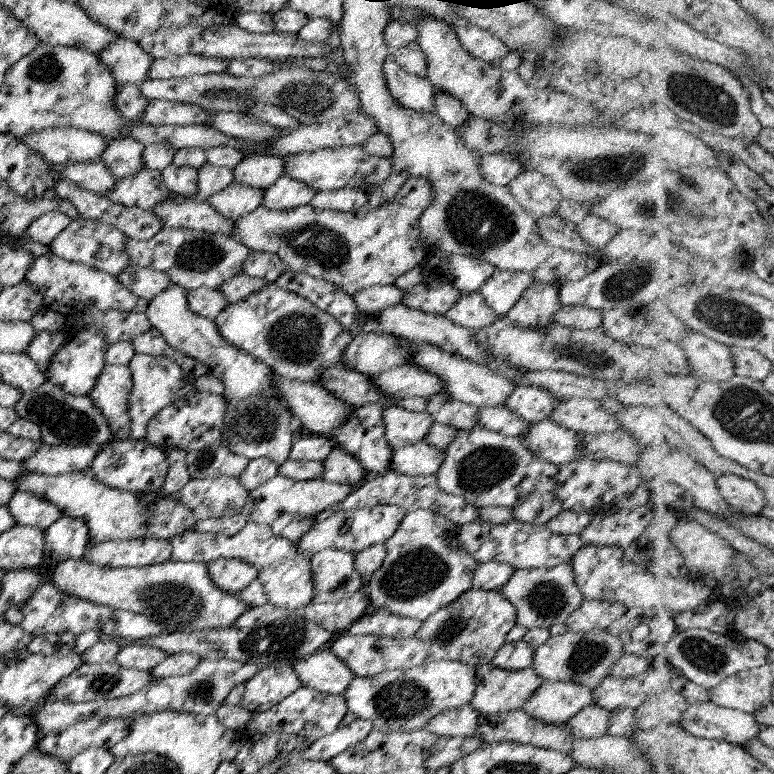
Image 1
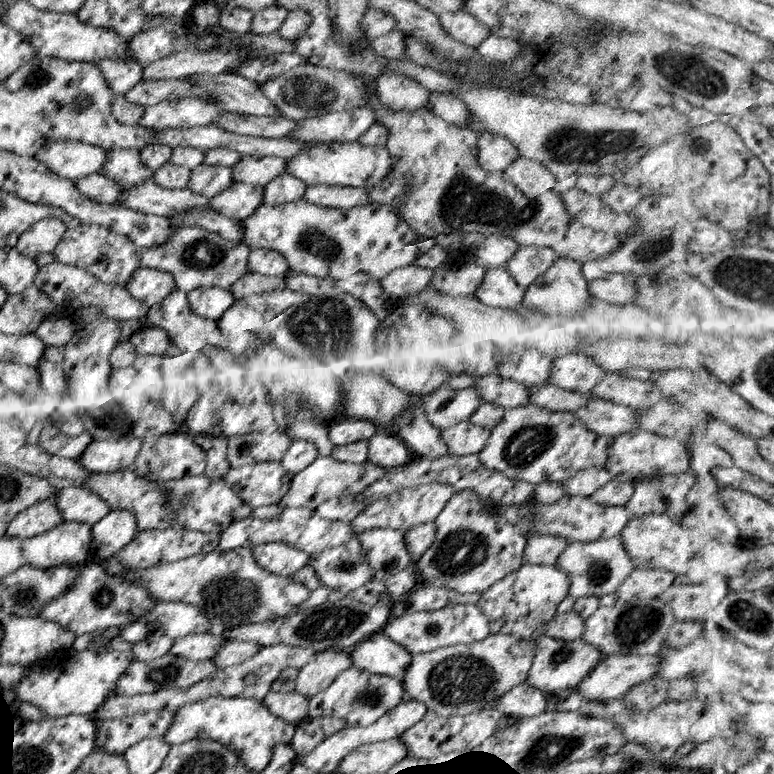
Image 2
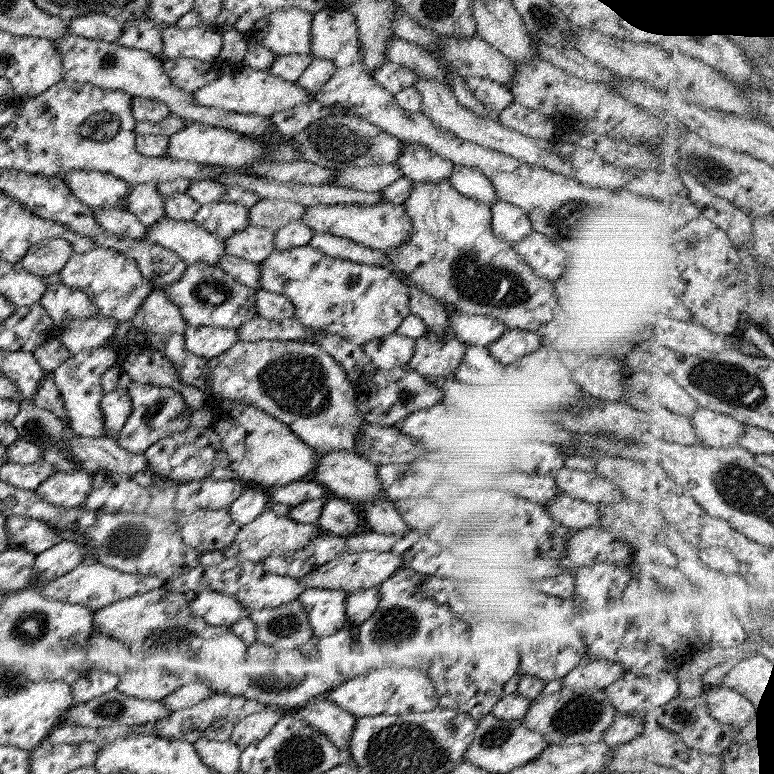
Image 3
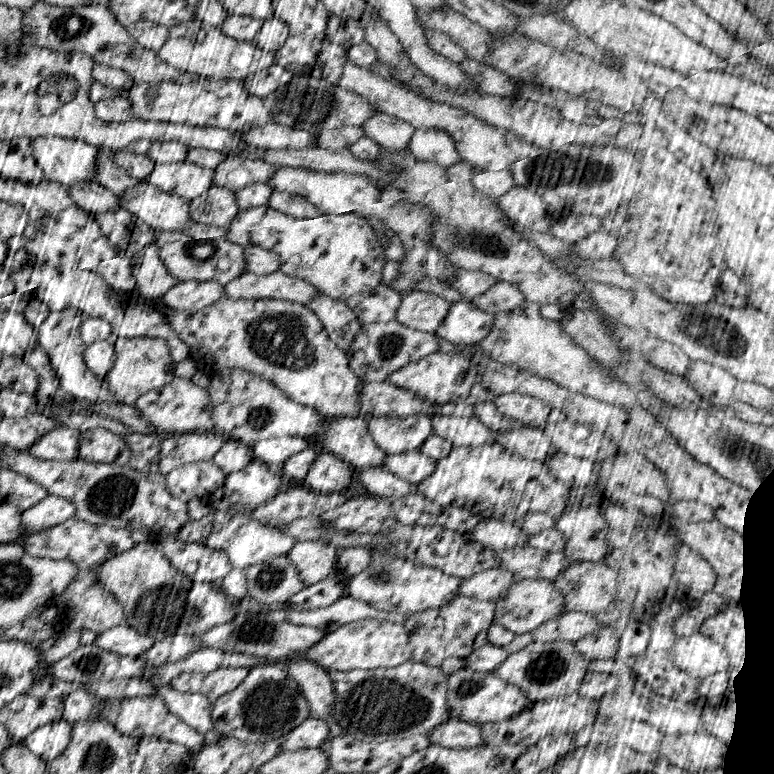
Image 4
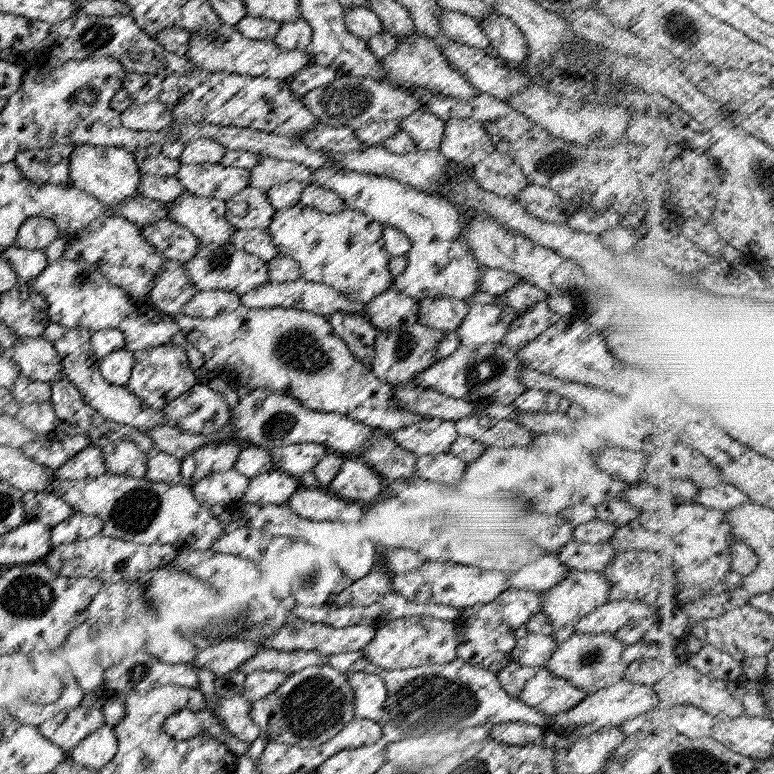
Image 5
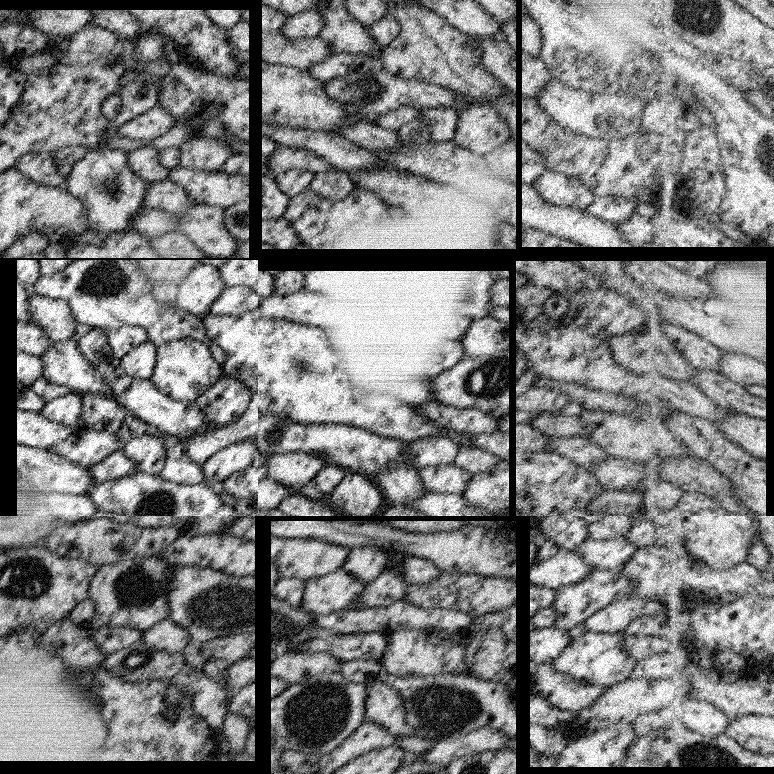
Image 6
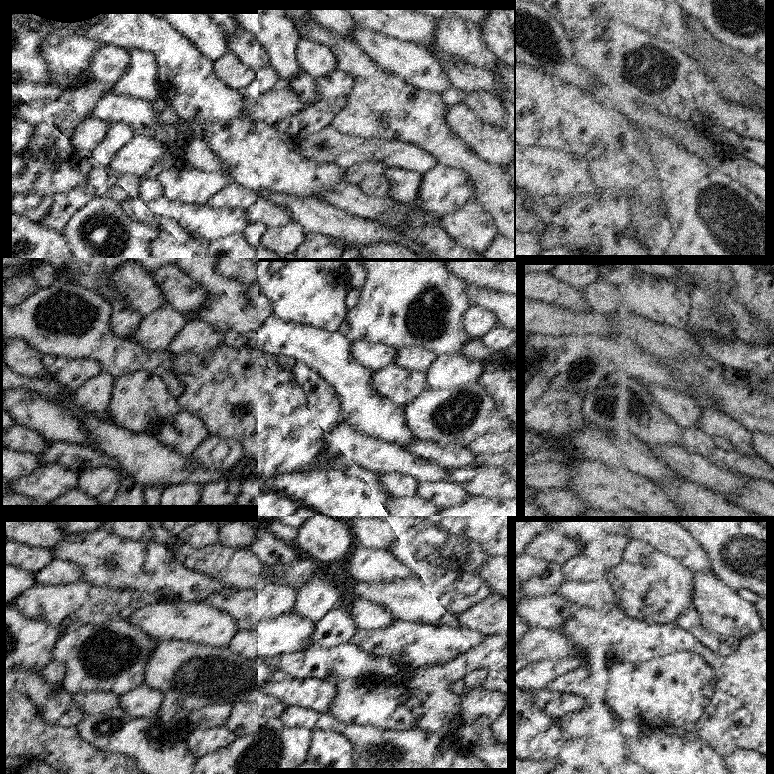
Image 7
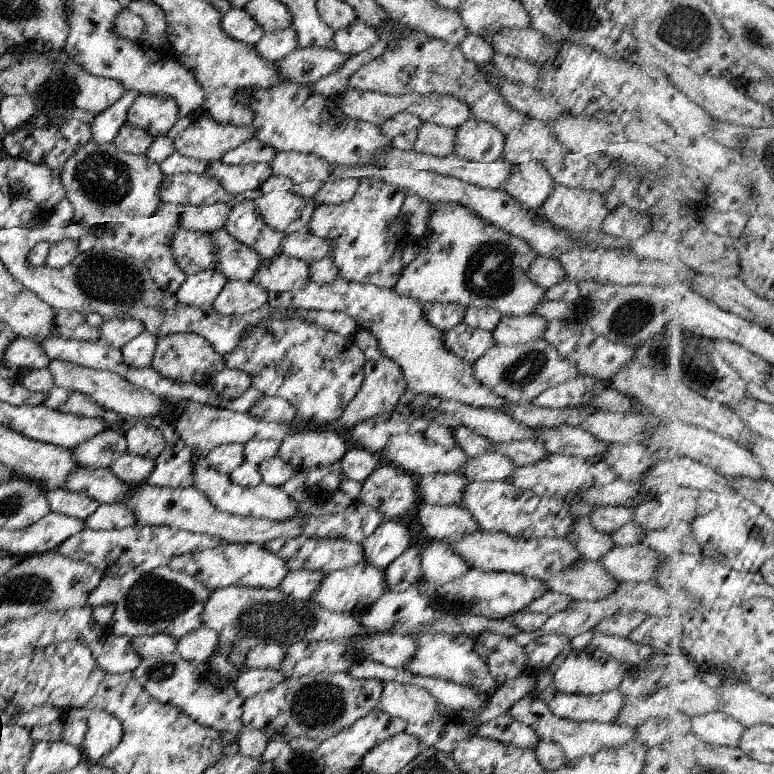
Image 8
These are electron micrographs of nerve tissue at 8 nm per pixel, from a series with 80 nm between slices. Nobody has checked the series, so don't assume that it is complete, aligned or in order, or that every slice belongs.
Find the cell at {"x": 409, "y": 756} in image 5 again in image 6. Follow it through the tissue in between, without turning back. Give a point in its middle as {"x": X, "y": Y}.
{"x": 445, "y": 750}

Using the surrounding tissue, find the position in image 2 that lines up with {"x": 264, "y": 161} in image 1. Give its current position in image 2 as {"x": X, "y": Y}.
{"x": 257, "y": 159}

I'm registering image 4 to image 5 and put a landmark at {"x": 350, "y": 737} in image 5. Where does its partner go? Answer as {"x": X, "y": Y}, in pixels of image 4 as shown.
{"x": 303, "y": 738}

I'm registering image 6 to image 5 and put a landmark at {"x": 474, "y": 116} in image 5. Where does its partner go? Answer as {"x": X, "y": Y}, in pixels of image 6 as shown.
{"x": 484, "y": 103}

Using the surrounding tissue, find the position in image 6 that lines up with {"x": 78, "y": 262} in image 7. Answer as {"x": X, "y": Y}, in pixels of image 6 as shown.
{"x": 93, "y": 237}

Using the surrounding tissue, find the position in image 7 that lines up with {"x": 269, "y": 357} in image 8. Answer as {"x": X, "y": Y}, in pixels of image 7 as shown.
{"x": 226, "y": 399}

